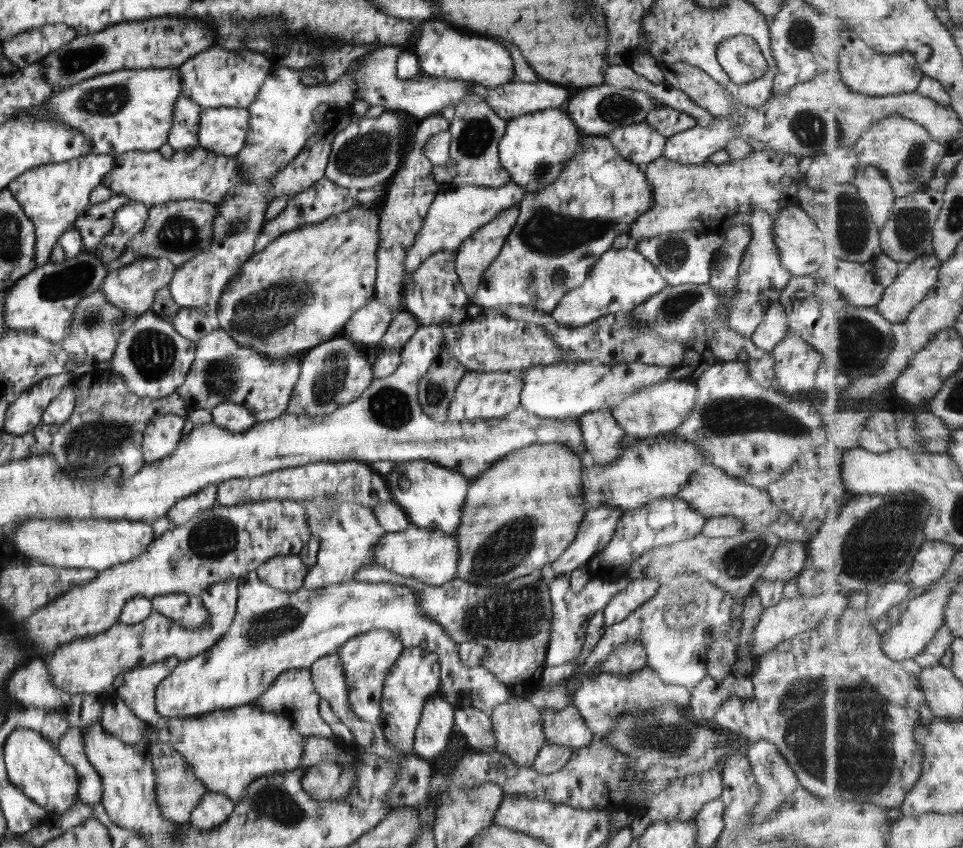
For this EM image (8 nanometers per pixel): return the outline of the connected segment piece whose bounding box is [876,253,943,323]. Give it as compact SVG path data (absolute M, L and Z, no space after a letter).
M934 254L920 256L911 264L907 264L904 272L897 278L897 281L886 288L884 298L876 305L879 313L894 323L905 322L913 310L921 303L929 291L939 283L943 261Z

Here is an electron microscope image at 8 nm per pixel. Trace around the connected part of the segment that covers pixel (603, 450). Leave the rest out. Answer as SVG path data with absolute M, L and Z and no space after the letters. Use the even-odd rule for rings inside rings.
M602 409L583 414L578 418L578 426L587 462L608 464L622 452L622 438L626 432L616 423L610 411Z

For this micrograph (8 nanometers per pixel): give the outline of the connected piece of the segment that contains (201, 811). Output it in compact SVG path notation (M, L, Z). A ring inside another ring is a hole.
M207 791L191 811L188 823L198 830L211 830L227 820L233 806L234 803L223 794Z

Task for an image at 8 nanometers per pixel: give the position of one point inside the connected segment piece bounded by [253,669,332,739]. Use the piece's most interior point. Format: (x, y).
(291, 693)

